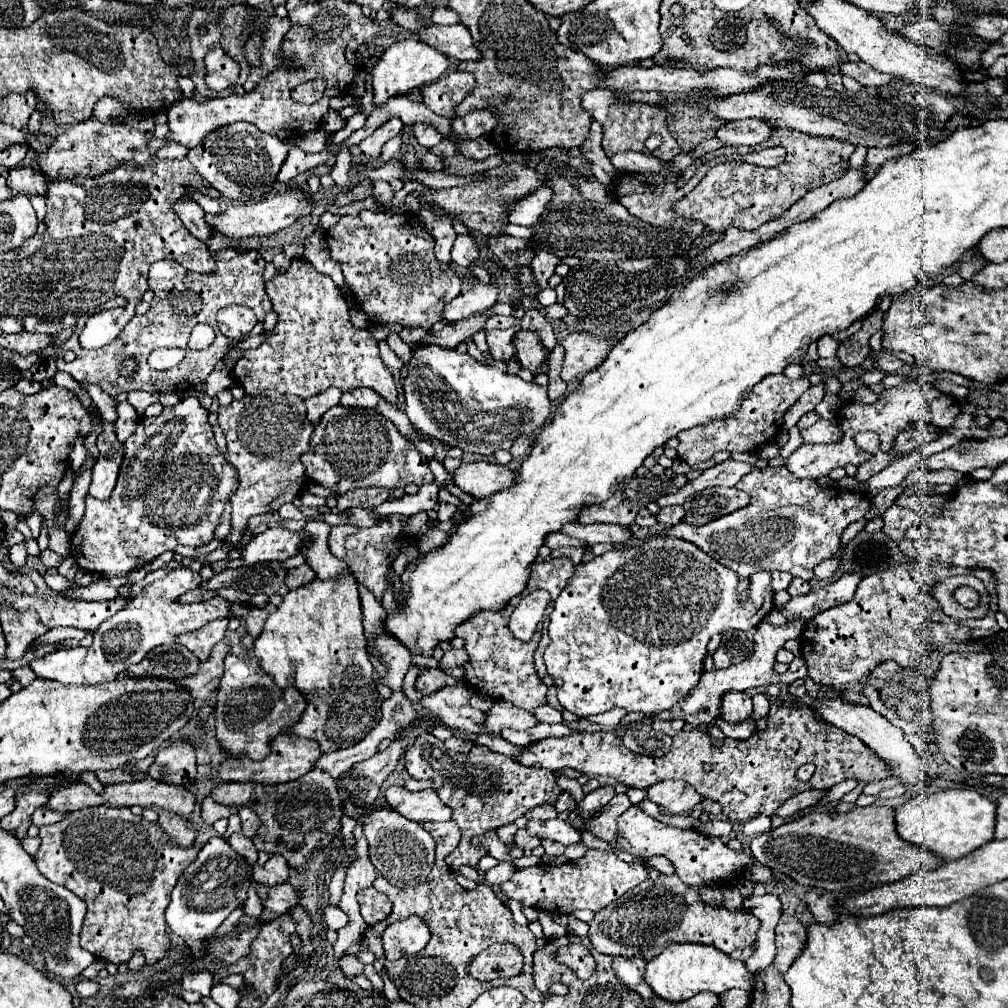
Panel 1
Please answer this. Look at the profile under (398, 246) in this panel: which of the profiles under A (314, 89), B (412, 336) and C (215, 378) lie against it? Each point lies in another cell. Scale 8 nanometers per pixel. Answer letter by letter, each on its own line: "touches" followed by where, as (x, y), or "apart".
A: apart
B: touches (416, 327)
C: apart

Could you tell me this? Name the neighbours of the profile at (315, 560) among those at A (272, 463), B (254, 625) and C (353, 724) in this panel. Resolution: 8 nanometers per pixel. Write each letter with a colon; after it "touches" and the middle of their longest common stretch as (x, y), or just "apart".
A: apart
B: apart
C: touches (332, 576)

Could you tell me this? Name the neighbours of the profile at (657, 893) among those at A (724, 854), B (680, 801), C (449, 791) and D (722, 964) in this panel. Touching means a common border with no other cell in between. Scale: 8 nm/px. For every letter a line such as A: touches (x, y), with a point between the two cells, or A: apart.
A: touches (681, 880)
B: apart
C: apart
D: touches (692, 943)

